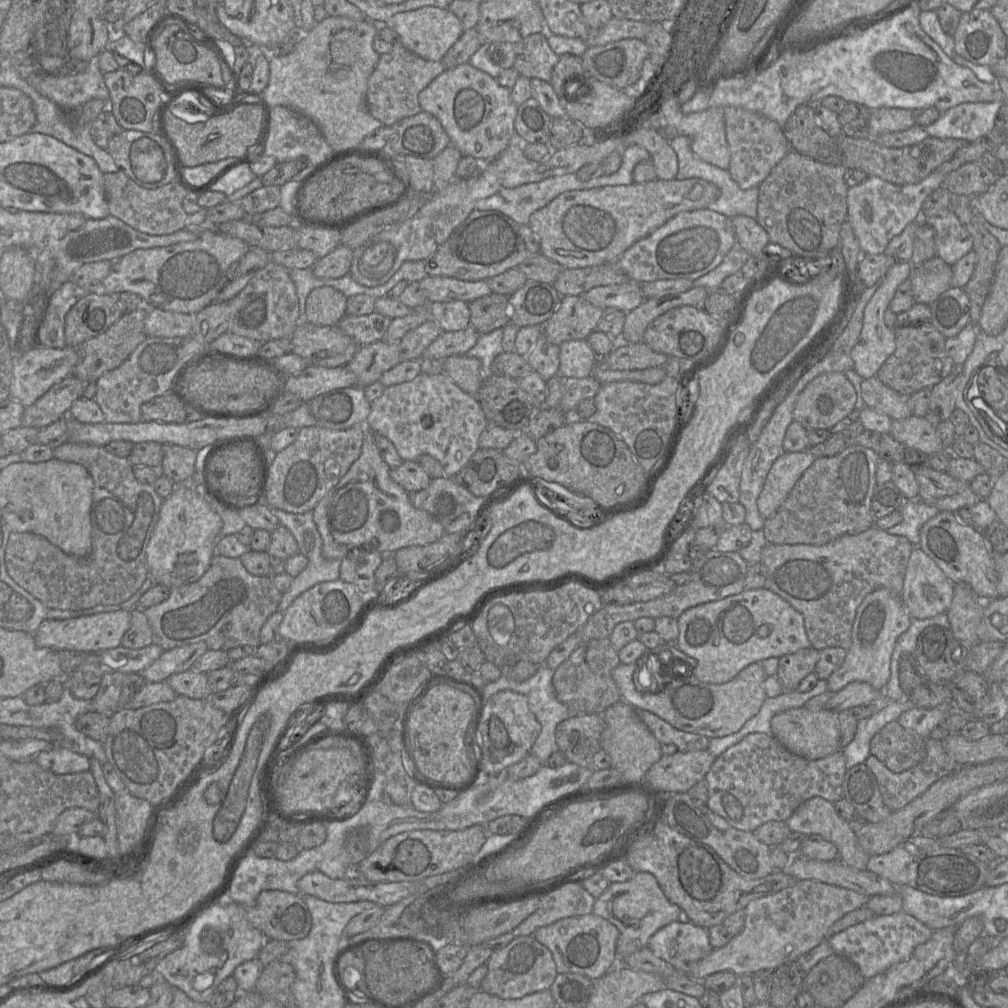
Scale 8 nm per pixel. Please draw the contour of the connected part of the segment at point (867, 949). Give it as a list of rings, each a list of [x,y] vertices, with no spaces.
[[[900,911],[891,915],[874,916],[850,926],[828,937],[828,942],[834,954],[850,960],[859,968],[865,979],[869,979],[892,965],[908,959],[918,945],[930,939],[933,931],[915,917]]]

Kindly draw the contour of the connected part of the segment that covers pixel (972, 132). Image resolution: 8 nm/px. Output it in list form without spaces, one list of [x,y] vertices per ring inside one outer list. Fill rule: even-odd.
[[[1002,102],[962,103],[941,113],[935,122],[924,127],[924,129],[931,137],[940,139],[956,138],[973,142],[992,131],[1001,105]]]

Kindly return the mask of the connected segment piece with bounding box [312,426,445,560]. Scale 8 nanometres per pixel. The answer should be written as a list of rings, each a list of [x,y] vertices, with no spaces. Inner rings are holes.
[[[364,426],[359,457],[312,510],[326,559],[342,560],[352,549],[394,554],[401,548],[433,543],[445,534],[438,520],[411,504],[410,494],[391,479],[390,469],[375,444],[373,431]]]

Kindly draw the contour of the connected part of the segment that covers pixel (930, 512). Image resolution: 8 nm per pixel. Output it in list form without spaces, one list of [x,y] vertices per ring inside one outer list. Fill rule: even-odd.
[[[920,499],[906,500],[899,511],[902,521],[886,532],[890,535],[904,536],[913,546],[918,546],[920,542],[922,526],[939,512],[935,506]]]

